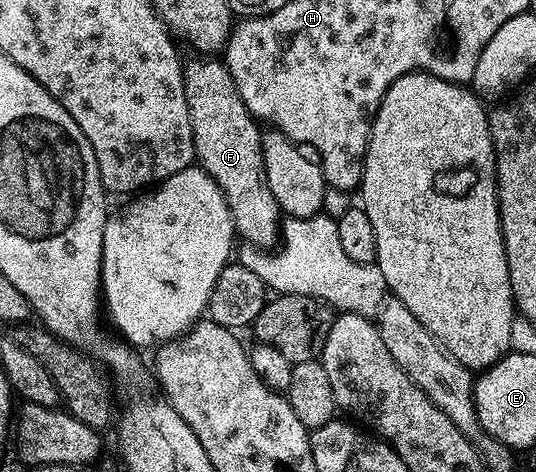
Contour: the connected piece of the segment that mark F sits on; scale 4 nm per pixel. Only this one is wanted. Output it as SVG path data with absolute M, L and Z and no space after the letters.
M193 57L184 64L183 93L187 97L187 109L191 117L191 133L193 134L193 153L196 162L204 169L205 174L213 178L219 185L221 198L227 201L231 209L231 227L245 238L250 247L273 249L278 246L283 226L283 212L271 193L271 185L267 185L265 158L263 157L263 134L258 120L247 109L247 105L239 97L235 89L235 81L231 81L231 73L224 62L217 57Z

